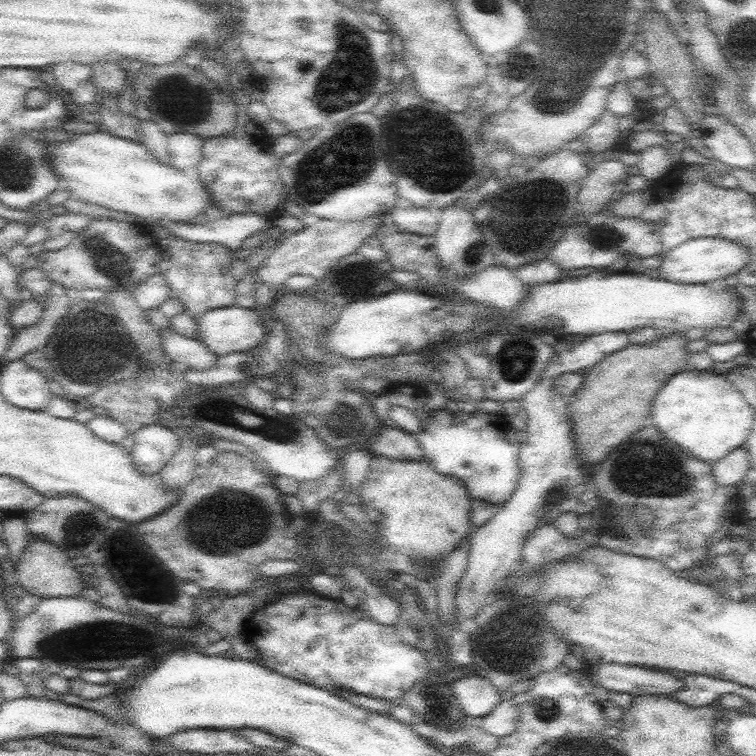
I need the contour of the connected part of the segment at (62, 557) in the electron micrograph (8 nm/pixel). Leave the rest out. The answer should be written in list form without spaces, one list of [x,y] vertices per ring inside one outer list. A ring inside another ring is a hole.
[[[42,538],[29,540],[15,566],[16,584],[23,586],[28,594],[36,594],[42,599],[82,596],[86,586],[84,579],[78,574],[80,574],[78,566],[70,560],[70,557],[58,549],[58,546]]]

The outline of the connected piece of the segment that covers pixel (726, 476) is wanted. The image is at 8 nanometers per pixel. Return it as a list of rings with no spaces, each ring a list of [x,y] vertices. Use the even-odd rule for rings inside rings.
[[[742,445],[713,463],[713,475],[721,487],[738,485],[749,469],[749,454]]]

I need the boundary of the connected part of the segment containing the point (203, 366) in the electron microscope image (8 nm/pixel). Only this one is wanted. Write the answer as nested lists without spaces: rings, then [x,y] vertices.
[[[172,327],[160,332],[165,354],[179,367],[206,370],[219,357],[200,339],[186,338],[175,332]]]

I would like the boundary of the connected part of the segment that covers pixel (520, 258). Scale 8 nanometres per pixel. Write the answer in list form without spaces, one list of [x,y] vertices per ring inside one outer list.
[[[564,148],[546,157],[524,176],[524,198],[522,178],[508,176],[506,194],[504,184],[490,178],[478,185],[478,190],[472,196],[458,200],[458,205],[466,204],[463,207],[470,207],[474,211],[484,242],[494,252],[494,264],[517,271],[518,266],[546,258],[546,252],[552,252],[573,222],[581,185],[596,165],[594,156],[590,154]]]

